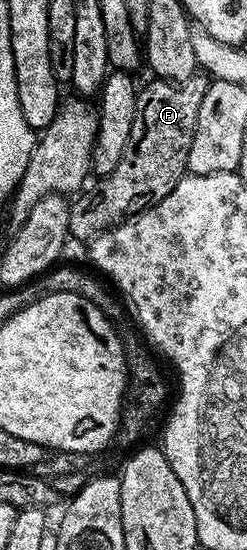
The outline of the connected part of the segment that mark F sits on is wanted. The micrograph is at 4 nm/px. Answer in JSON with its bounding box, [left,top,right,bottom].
[68,74,210,242]

